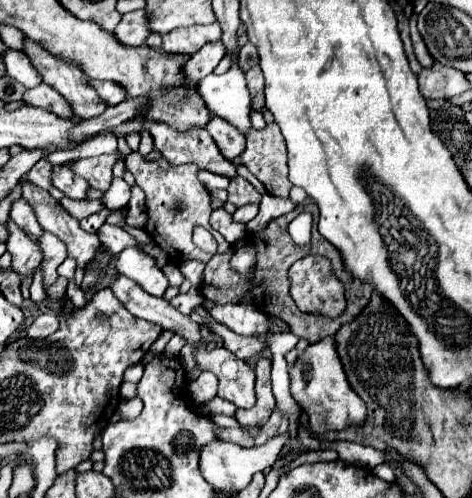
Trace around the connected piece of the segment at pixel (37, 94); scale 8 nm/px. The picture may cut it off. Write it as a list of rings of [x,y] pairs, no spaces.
[[[47,83],[37,85],[35,89],[27,89],[23,95],[23,103],[31,105],[31,107],[41,107],[61,119],[71,119],[73,111],[69,107],[69,103],[65,101],[65,97],[61,97],[53,87],[49,87]]]

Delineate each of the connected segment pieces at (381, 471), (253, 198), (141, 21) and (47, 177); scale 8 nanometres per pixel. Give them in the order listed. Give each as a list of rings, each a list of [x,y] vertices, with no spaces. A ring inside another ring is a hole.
[[[383,463],[381,465],[378,465],[373,470],[373,475],[377,475],[377,477],[388,481],[388,482],[394,482],[395,474],[393,467],[388,463]]]
[[[243,177],[231,179],[227,191],[229,191],[229,203],[233,203],[235,207],[243,207],[243,205],[247,205],[247,203],[259,203],[259,201],[261,201],[261,195],[259,195],[259,193],[253,189],[253,185],[251,185],[247,179],[243,179]]]
[[[133,11],[133,13],[127,13],[123,15],[121,23],[115,27],[113,31],[115,39],[121,43],[121,45],[127,45],[127,47],[141,47],[149,35],[149,29],[147,29],[147,15],[145,11]]]
[[[43,157],[35,167],[33,167],[24,179],[41,187],[41,189],[51,189],[51,165],[47,163],[47,157]]]

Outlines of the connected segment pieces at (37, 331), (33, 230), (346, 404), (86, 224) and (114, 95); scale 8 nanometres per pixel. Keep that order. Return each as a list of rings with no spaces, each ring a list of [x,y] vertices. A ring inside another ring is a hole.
[[[43,313],[33,321],[33,325],[25,331],[25,335],[27,335],[27,339],[45,339],[51,333],[55,333],[57,329],[59,329],[59,315]]]
[[[25,199],[13,201],[11,211],[9,211],[9,219],[13,219],[19,225],[19,229],[23,229],[25,233],[31,233],[35,237],[41,237],[41,233],[43,233],[33,209],[29,207],[29,203],[25,203]]]
[[[333,337],[311,343],[305,349],[305,355],[299,357],[295,365],[289,369],[289,377],[291,377],[291,397],[309,413],[309,423],[315,433],[321,435],[329,429],[339,431],[347,425],[363,423],[367,415],[365,403],[361,403],[357,393],[347,383],[347,375],[341,367],[341,361],[337,359]]]
[[[101,209],[99,213],[93,213],[93,215],[89,215],[87,219],[81,219],[79,221],[79,225],[81,225],[81,229],[83,231],[89,231],[89,233],[97,233],[97,229],[105,223],[105,217],[109,215],[111,211],[107,211],[107,209]]]
[[[89,79],[93,83],[93,87],[99,91],[101,99],[105,99],[107,105],[117,105],[125,99],[125,89],[117,83],[111,81],[97,81],[97,79]]]

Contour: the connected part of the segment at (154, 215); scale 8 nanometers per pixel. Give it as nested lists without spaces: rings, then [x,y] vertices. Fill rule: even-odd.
[[[129,153],[125,157],[125,167],[127,167],[127,171],[133,173],[137,185],[145,193],[145,205],[147,205],[147,215],[149,215],[147,233],[169,255],[171,261],[183,263],[183,261],[189,261],[189,259],[197,259],[197,261],[207,263],[213,257],[211,253],[205,253],[205,251],[197,249],[195,243],[191,241],[193,229],[199,227],[199,225],[205,227],[207,231],[211,231],[213,237],[217,239],[217,253],[225,253],[227,249],[231,249],[231,245],[217,231],[213,231],[211,225],[209,225],[209,215],[211,215],[213,209],[209,205],[207,189],[197,179],[197,171],[199,171],[197,167],[193,167],[193,165],[175,167],[169,161],[165,161],[163,157],[155,159],[155,161],[143,161],[143,155],[139,155],[139,153]],[[175,201],[183,201],[185,209],[183,211],[173,211]]]

